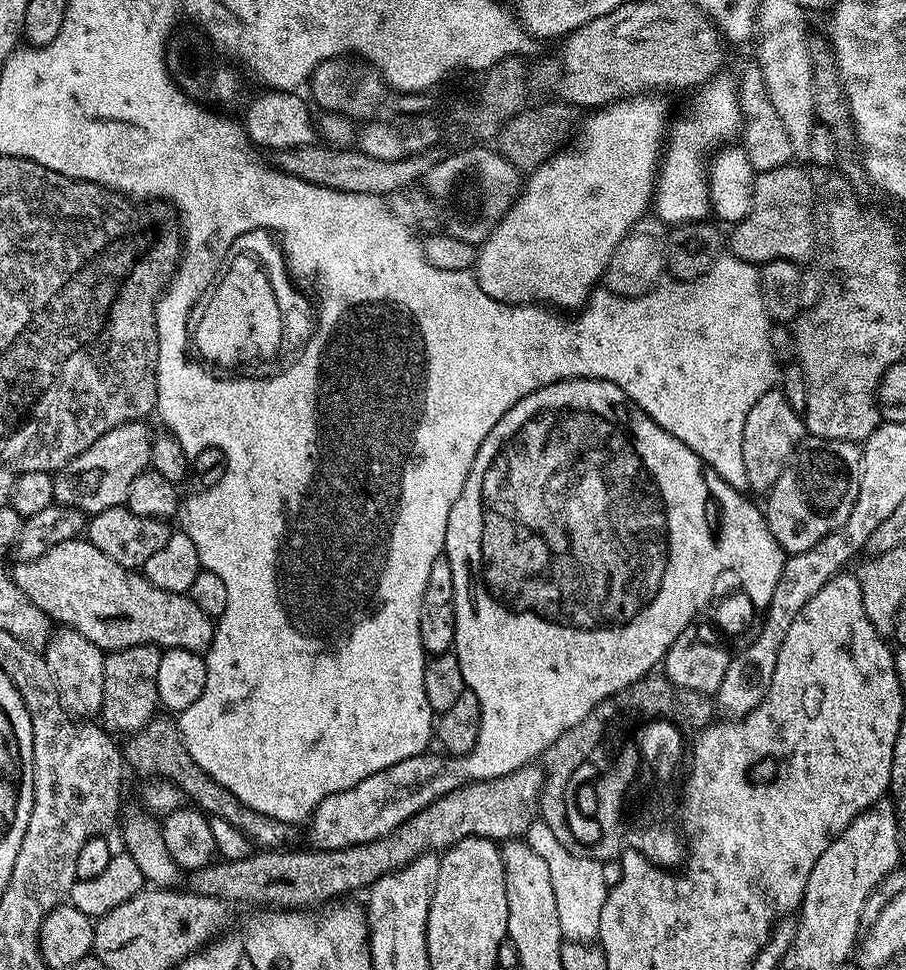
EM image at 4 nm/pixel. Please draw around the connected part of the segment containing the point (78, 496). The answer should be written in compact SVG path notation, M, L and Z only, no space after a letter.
M128 420L122 426L102 434L102 438L98 438L98 442L94 442L94 446L90 446L85 452L78 454L78 458L74 458L66 467L55 473L53 477L55 503L74 506L85 514L95 514L102 510L127 505L130 485L134 483L134 478L138 478L138 474L146 471L152 459L154 432L153 429L148 429L146 425L144 420Z

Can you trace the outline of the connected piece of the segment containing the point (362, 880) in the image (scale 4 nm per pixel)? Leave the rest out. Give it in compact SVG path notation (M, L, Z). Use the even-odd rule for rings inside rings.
M530 763L524 768L519 768L514 770L510 774L506 774L502 778L490 778L489 780L473 780L470 784L464 784L460 788L455 788L450 794L445 796L439 796L434 802L430 802L430 806L426 806L418 814L414 814L410 818L406 818L406 822L402 822L395 828L395 830L389 834L389 836L383 836L377 840L371 840L369 844L355 844L349 848L339 848L338 850L330 850L329 852L321 852L319 850L307 850L308 852L288 852L292 850L256 850L253 851L253 856L244 856L241 860L224 860L221 859L215 864L206 866L205 868L199 868L197 872L191 873L187 877L188 884L187 887L191 891L198 895L208 895L218 898L220 900L225 900L227 902L234 902L237 900L240 904L260 904L261 909L264 910L312 910L317 906L325 905L330 902L334 896L340 896L343 892L356 892L361 888L361 890L367 889L375 880L382 878L386 874L390 874L394 870L398 870L402 866L406 866L419 856L425 854L435 853L437 850L447 850L452 847L453 844L462 842L462 838L470 838L471 836L481 836L487 840L494 840L497 842L503 842L506 840L513 840L515 838L520 838L527 833L529 826L532 824L533 820L537 819L538 809L540 807L540 792L544 788L544 769L543 767L537 766L535 763Z

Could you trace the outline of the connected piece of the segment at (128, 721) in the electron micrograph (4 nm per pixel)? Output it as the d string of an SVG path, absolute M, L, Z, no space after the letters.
M139 644L107 653L104 657L105 678L103 679L104 705L102 724L109 733L131 734L142 730L157 715L158 666L161 649L154 644Z

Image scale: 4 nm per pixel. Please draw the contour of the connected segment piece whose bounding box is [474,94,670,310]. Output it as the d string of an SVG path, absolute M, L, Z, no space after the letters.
M641 94L639 96L626 96L623 100L614 100L611 104L605 104L589 111L585 115L588 117L585 120L583 117L579 121L578 131L571 137L570 143L561 147L556 155L551 156L545 164L539 164L539 166L532 169L530 175L523 181L520 195L512 203L507 214L496 223L496 229L484 239L483 244L479 245L476 253L474 275L477 282L482 286L482 290L486 290L486 294L490 294L490 298L499 300L501 304L538 304L551 306L556 310L565 310L564 308L579 310L588 303L588 297L601 283L606 266L610 262L610 254L614 254L618 242L622 242L622 238L626 238L626 230L630 230L630 226L634 226L634 222L641 220L653 203L656 191L656 174L662 155L662 141L665 139L666 125L670 120L668 104L660 96L663 95Z

